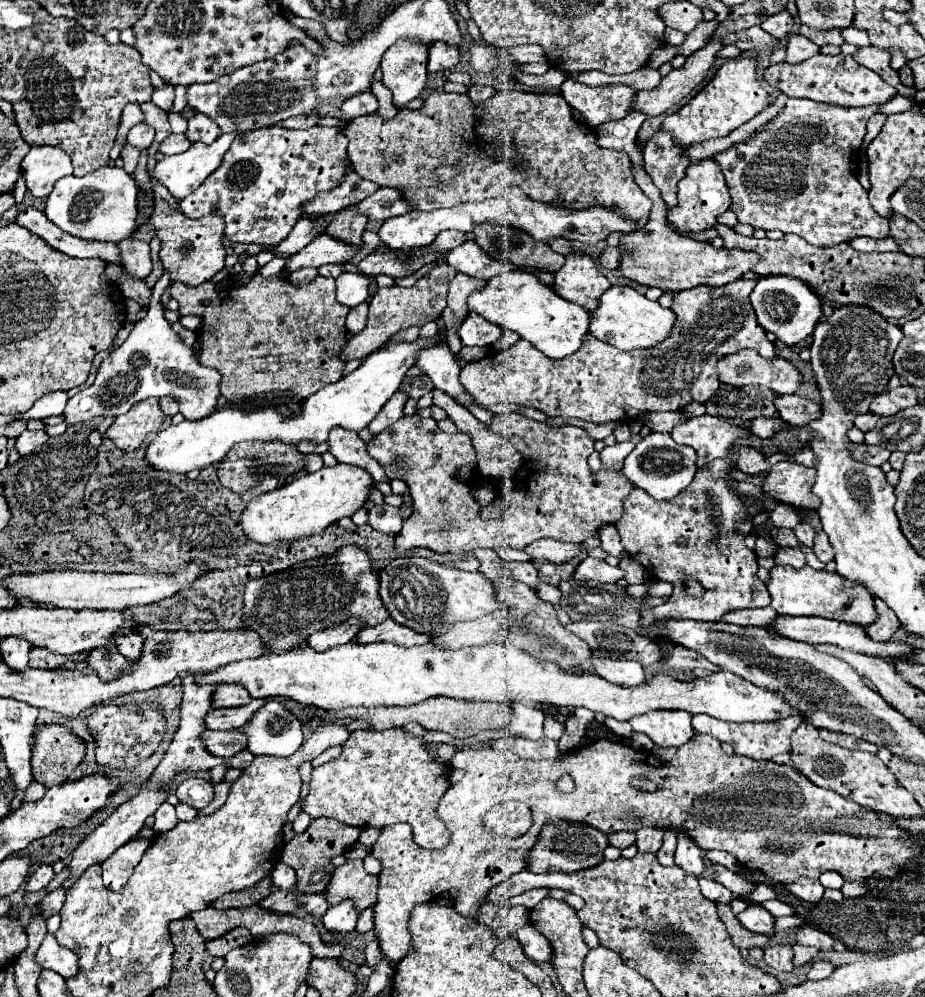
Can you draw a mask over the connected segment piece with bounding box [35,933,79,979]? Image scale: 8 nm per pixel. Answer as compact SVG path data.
M45 935L45 941L41 943L35 961L43 967L43 969L51 969L55 973L59 973L65 979L75 977L77 969L79 969L79 961L77 955L71 949L61 947L53 935Z

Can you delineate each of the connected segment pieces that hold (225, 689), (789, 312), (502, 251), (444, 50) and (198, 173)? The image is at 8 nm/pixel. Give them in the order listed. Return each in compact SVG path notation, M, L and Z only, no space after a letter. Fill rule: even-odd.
M219 685L213 691L211 705L215 707L241 707L251 701L251 695L241 685Z
M795 277L759 279L751 293L751 305L757 313L759 325L787 345L795 345L795 343L803 341L805 337L809 337L823 317L821 299L815 293L811 293L811 289L803 281L799 281Z
M481 223L475 227L475 243L493 259L509 261L515 267L545 269L557 273L563 267L565 257L555 253L547 243L535 241L525 231L517 231L505 225Z
M433 43L429 49L429 71L443 71L451 69L459 63L459 49L455 45L443 45L443 43Z
M223 133L215 143L211 145L203 145L203 143L193 143L185 153L179 153L179 155L171 155L171 157L163 157L161 161L157 161L151 177L153 181L161 183L163 187L169 189L169 193L181 201L185 199L191 191L195 191L219 165L221 165L221 159L225 155L225 151L229 149L231 141L237 137L237 133Z

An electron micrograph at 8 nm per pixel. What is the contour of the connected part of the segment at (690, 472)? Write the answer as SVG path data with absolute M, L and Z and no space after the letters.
M649 433L635 445L623 465L623 475L631 481L631 485L643 489L655 499L673 499L693 481L695 473L695 449L675 443L667 433Z

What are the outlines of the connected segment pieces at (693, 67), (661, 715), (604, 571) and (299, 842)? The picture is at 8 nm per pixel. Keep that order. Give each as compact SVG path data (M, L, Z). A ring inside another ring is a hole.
M717 39L709 41L703 49L687 57L681 69L673 69L667 77L663 77L659 87L651 91L639 91L633 111L643 111L647 117L657 117L673 109L685 95L689 95L689 91L693 91L703 81L721 47L723 45Z
M655 711L633 717L629 723L635 731L645 733L655 745L681 747L695 735L691 727L691 717L691 713L683 711Z
M587 557L579 563L573 579L577 581L599 581L599 583L615 583L625 577L625 571L619 567L611 567L603 559Z
M321 817L321 819L311 821L311 825L307 827L305 833L301 833L301 835L293 837L293 841L285 843L281 861L285 865L289 865L291 869L295 869L297 889L301 893L323 893L335 871L335 867L331 865L331 859L335 855L343 855L353 843L357 843L359 833L361 833L359 827L347 827L343 823Z

